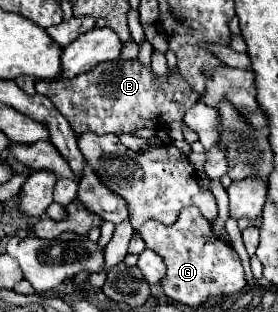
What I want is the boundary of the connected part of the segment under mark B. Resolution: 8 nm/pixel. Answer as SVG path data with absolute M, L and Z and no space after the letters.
M137 59L105 61L73 79L41 79L35 83L35 89L55 105L77 135L87 131L97 135L123 135L135 133L137 129L163 129L171 121L183 121L185 111L201 99L179 71L169 71L161 83L151 67L143 67Z

